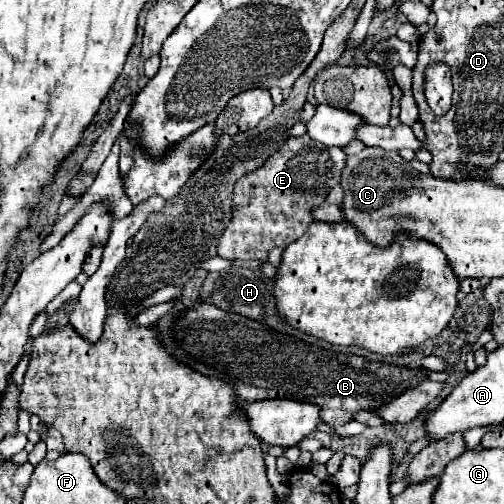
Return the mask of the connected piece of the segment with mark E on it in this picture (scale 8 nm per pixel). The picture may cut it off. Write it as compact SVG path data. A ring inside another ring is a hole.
M307 134L289 138L263 166L237 180L233 190L233 218L219 238L217 254L227 260L267 260L273 246L285 248L295 242L313 222L309 210L327 198L331 184L339 184L345 158L341 148L321 146Z

